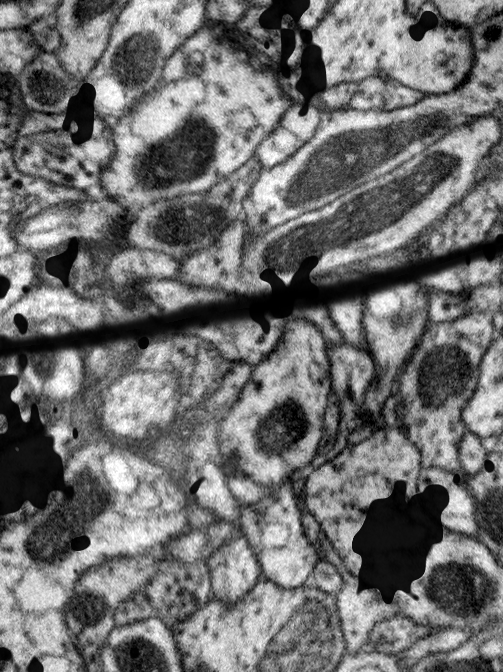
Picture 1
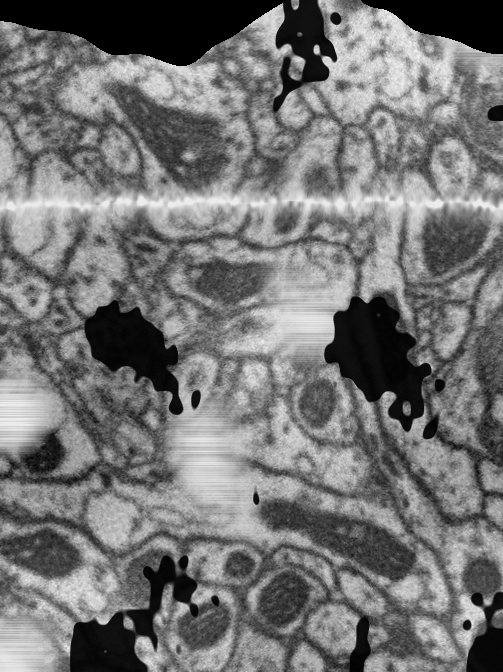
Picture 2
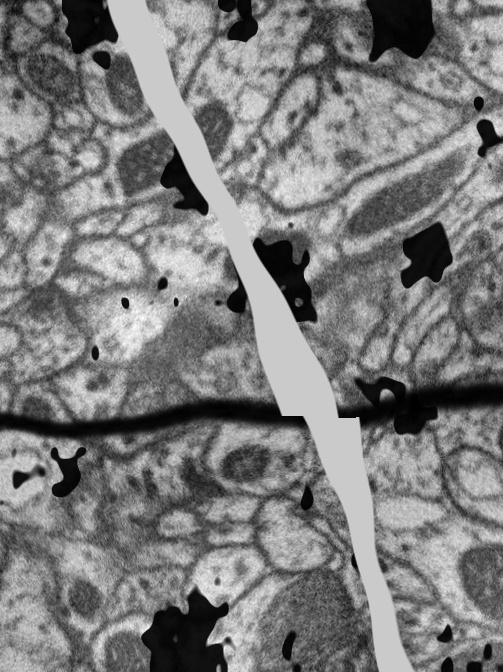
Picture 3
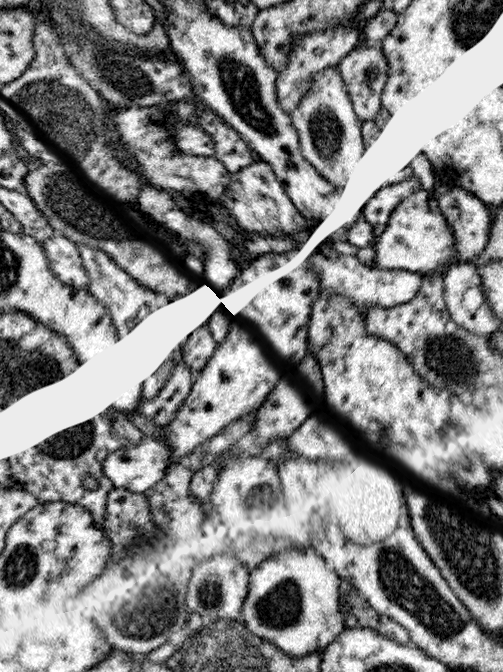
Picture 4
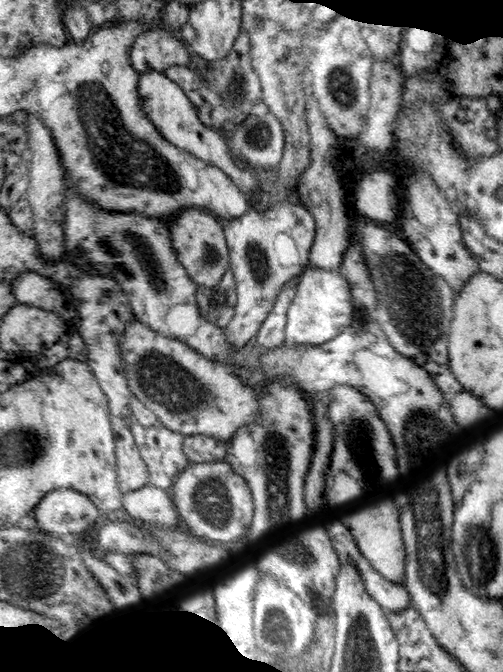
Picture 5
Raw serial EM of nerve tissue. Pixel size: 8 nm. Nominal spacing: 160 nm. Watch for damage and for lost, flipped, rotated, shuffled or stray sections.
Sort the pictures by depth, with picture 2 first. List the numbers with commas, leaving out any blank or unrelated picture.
2, 5, 1, 3, 4

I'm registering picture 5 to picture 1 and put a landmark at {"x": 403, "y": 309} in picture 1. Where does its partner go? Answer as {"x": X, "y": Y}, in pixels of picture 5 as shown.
{"x": 230, "y": 517}

